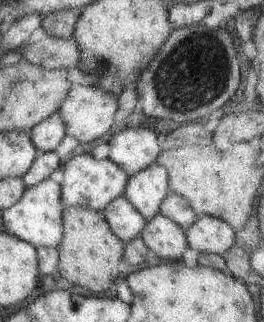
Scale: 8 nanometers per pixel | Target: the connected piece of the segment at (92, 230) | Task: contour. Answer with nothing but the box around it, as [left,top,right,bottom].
[56,207,149,292]

